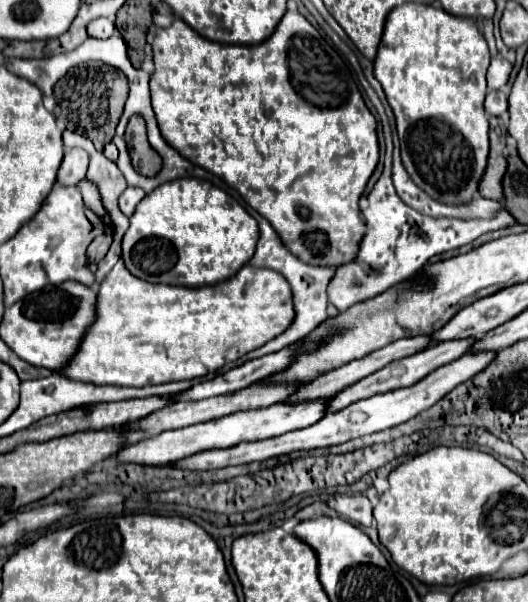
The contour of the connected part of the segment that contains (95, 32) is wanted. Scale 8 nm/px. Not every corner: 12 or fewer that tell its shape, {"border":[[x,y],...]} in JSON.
{"border":[[109,17],[95,19],[87,25],[91,37],[111,37],[115,21]]}

